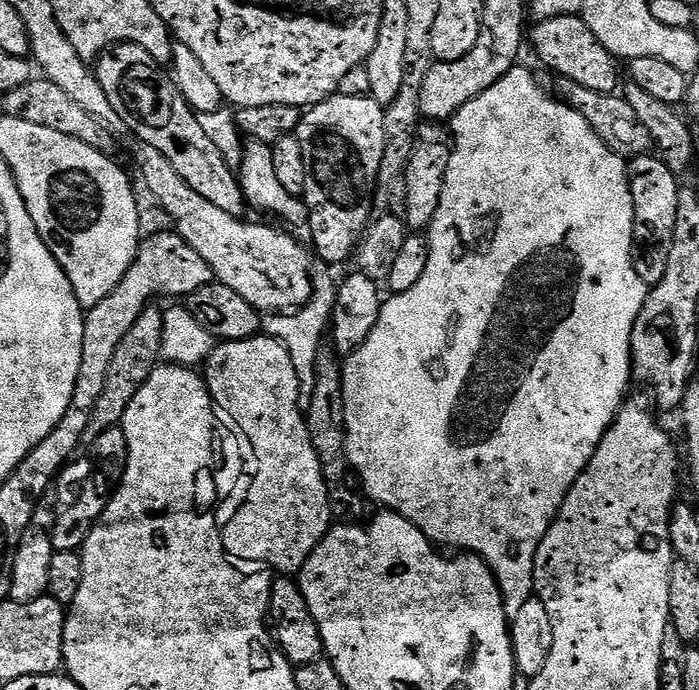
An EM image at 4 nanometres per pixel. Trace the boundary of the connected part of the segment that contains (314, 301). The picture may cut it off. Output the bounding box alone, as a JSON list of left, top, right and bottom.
[262,269,336,401]

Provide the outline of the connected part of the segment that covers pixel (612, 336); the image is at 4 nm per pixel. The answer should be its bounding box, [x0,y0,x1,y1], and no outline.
[342,66,650,614]

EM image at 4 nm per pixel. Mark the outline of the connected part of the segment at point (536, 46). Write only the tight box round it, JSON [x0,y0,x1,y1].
[530,14,621,92]

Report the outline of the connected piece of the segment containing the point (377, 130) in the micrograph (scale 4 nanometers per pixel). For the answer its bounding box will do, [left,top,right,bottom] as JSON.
[294,94,386,265]

